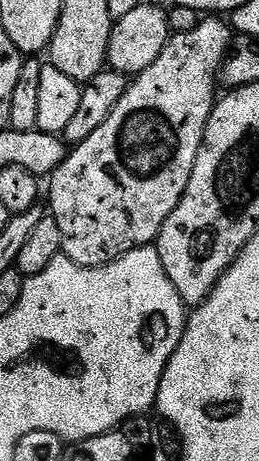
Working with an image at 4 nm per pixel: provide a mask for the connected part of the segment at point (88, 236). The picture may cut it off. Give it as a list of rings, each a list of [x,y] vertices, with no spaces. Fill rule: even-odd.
[[[202,19],[194,29],[175,32],[164,51],[160,51],[160,59],[127,84],[112,115],[108,115],[104,124],[96,127],[88,139],[77,142],[67,152],[58,170],[49,174],[48,213],[60,227],[61,256],[74,265],[107,265],[128,251],[153,246],[157,242],[158,232],[164,227],[168,215],[176,211],[186,193],[188,179],[192,179],[192,167],[216,104],[214,88],[219,88],[222,63],[229,54],[231,40],[231,26],[222,19]]]

